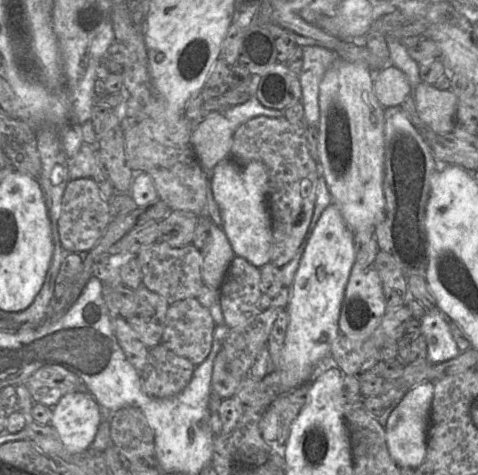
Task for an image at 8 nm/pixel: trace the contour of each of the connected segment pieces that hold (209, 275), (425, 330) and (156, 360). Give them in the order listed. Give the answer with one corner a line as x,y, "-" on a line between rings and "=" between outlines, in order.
211,223
210,235
201,250
204,285
219,291
231,261
236,256
224,230
=
427,310
420,320
421,334
427,344
427,361
438,364
457,357
461,352
452,336
449,320
438,310
=
160,343
149,349
146,365
140,372
142,389
153,398
173,397
189,384
195,367

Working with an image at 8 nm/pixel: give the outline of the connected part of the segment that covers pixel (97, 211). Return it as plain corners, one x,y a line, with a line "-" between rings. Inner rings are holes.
91,177
70,179
67,183
58,219
58,232
67,253
86,254
103,236
110,221
109,205

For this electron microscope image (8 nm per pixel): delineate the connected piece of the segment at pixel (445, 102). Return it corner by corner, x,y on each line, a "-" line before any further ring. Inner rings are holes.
421,82
413,90
413,97
421,120
429,129
439,134
451,133
455,126
458,97
451,90
440,90

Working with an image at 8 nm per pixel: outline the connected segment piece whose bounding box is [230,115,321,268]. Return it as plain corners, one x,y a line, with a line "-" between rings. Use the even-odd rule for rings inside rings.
257,116
241,124
234,131
230,156
237,164
261,161
268,169
267,206
271,218
271,263
282,268
292,260
307,232
314,213
319,164
311,157
306,124
290,123
280,118

